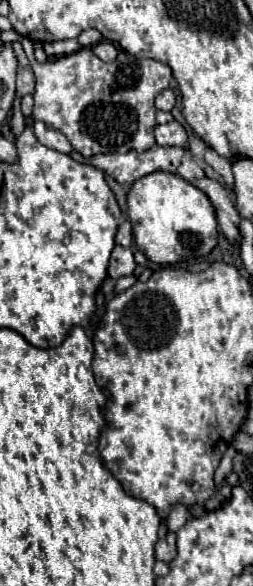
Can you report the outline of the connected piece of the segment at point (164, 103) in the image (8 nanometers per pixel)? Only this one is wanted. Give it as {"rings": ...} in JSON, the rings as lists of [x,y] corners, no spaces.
{"rings":[[[170,88],[162,90],[162,92],[156,96],[156,108],[158,108],[158,110],[170,112],[170,110],[174,108],[174,104],[176,104],[176,96],[174,96],[174,92],[172,92]]]}

